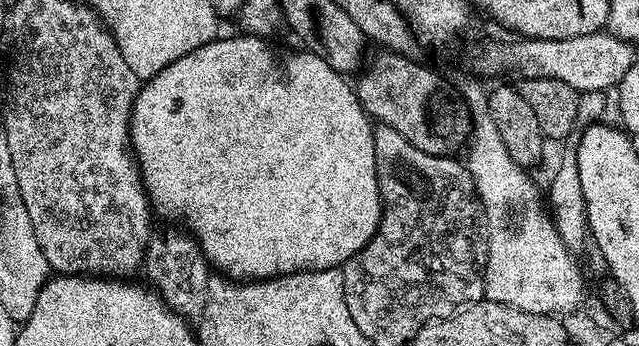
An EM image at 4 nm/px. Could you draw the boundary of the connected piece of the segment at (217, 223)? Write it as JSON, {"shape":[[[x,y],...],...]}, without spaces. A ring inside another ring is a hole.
{"shape":[[[245,32],[239,33],[239,35],[239,38],[219,36],[213,42],[196,48],[196,52],[188,52],[188,56],[180,56],[180,60],[168,64],[162,72],[145,79],[141,83],[138,95],[134,101],[134,107],[130,113],[130,142],[134,145],[134,155],[138,157],[138,171],[142,173],[142,183],[146,189],[146,197],[150,199],[153,213],[157,217],[159,214],[162,218],[179,218],[183,222],[179,223],[197,238],[199,246],[206,253],[206,261],[210,263],[211,267],[231,280],[279,278],[285,274],[299,274],[301,270],[332,270],[341,267],[349,258],[355,257],[367,246],[382,219],[382,197],[380,196],[378,177],[376,176],[376,148],[374,147],[374,126],[372,125],[372,119],[360,104],[357,89],[351,83],[350,86],[346,83],[347,75],[341,70],[332,68],[332,64],[328,64],[328,60],[316,56],[312,51],[305,48],[297,48],[298,50],[277,50],[270,43],[270,40],[267,40],[265,37]]]}

